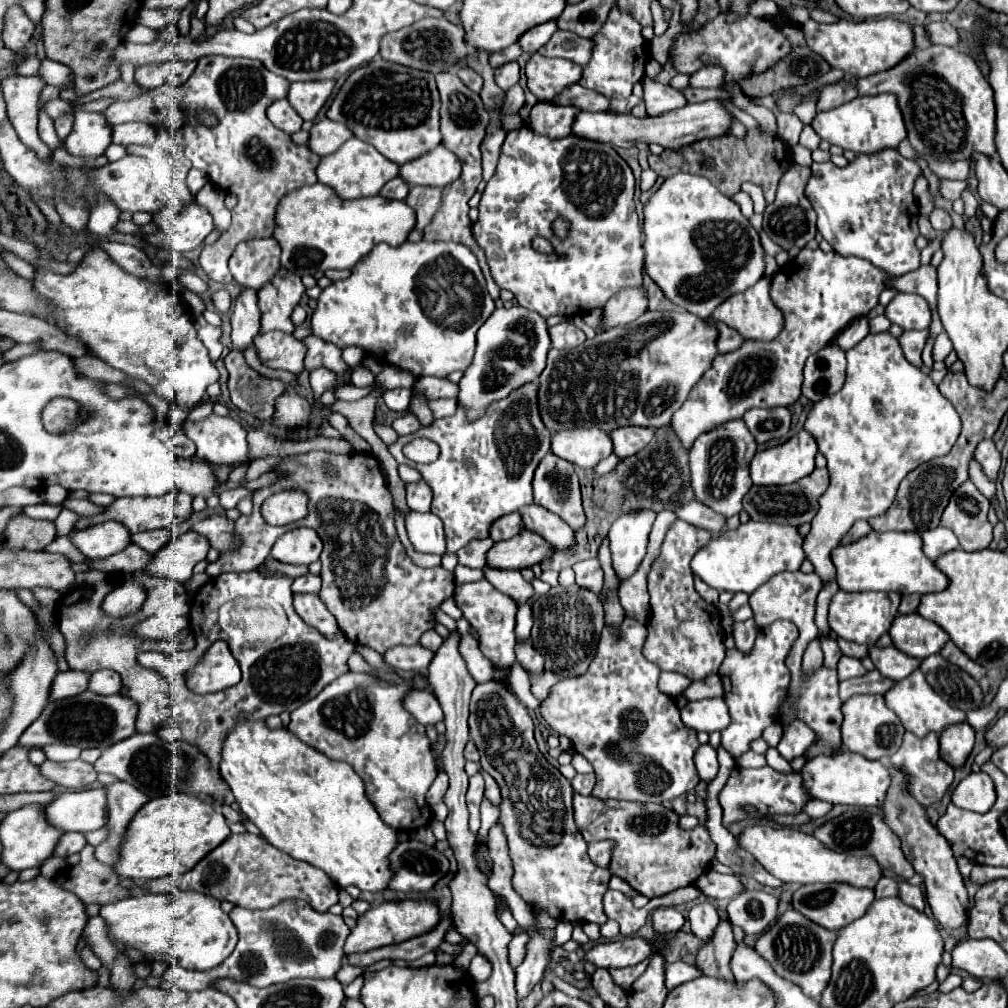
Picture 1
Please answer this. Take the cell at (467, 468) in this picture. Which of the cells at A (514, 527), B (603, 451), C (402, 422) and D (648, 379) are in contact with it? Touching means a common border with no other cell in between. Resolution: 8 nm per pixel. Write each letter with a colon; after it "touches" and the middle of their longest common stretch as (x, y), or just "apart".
A: touches (498, 519)
B: touches (550, 442)
C: touches (412, 432)
D: touches (539, 409)

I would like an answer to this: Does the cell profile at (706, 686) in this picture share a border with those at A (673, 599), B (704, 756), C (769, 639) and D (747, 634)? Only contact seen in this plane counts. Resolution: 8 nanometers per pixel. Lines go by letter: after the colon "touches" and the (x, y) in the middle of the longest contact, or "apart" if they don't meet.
A: touches (705, 677)
B: apart
C: touches (721, 683)
D: apart

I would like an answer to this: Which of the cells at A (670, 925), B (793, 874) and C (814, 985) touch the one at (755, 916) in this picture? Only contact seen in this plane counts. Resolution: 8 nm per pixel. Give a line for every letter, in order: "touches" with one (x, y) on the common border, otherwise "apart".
A: apart
B: apart
C: touches (771, 925)

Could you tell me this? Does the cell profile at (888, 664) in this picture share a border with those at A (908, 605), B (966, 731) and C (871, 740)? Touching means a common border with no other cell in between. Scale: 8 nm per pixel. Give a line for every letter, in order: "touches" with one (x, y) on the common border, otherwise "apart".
A: apart
B: apart
C: apart

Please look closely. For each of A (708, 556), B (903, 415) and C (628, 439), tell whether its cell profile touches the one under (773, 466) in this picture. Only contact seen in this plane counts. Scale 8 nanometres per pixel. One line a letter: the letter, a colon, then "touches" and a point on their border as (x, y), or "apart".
A: apart
B: touches (812, 437)
C: apart

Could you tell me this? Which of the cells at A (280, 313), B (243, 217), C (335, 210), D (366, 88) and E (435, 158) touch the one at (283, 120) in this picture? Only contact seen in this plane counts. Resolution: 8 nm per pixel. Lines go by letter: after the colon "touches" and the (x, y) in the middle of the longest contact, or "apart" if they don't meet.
A: apart
B: touches (271, 121)
C: apart
D: apart
E: apart

